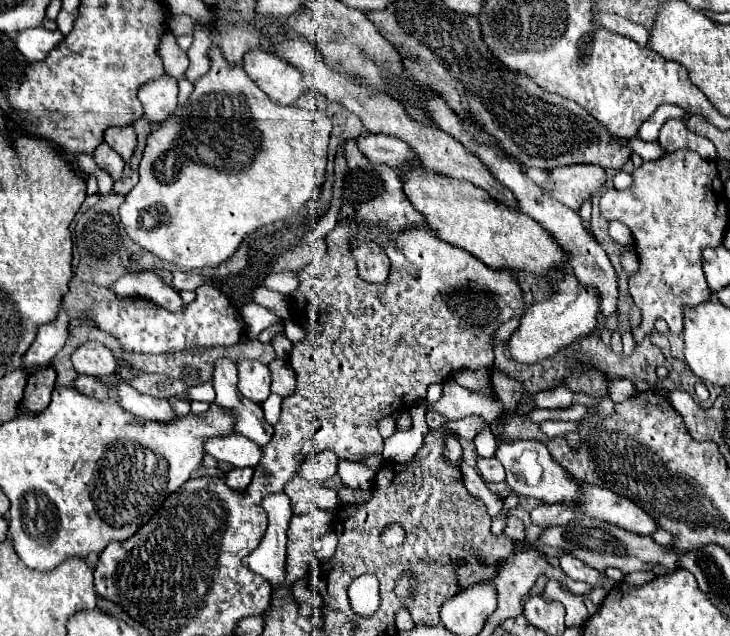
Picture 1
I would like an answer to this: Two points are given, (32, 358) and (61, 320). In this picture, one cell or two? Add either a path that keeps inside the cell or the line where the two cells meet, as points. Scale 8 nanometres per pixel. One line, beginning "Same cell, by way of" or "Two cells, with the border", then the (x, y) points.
Same cell, by way of (35, 358), (56, 334)

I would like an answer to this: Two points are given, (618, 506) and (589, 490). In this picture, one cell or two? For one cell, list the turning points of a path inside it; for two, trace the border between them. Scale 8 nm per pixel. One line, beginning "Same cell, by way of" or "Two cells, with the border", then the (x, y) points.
Same cell, by way of (606, 507)

